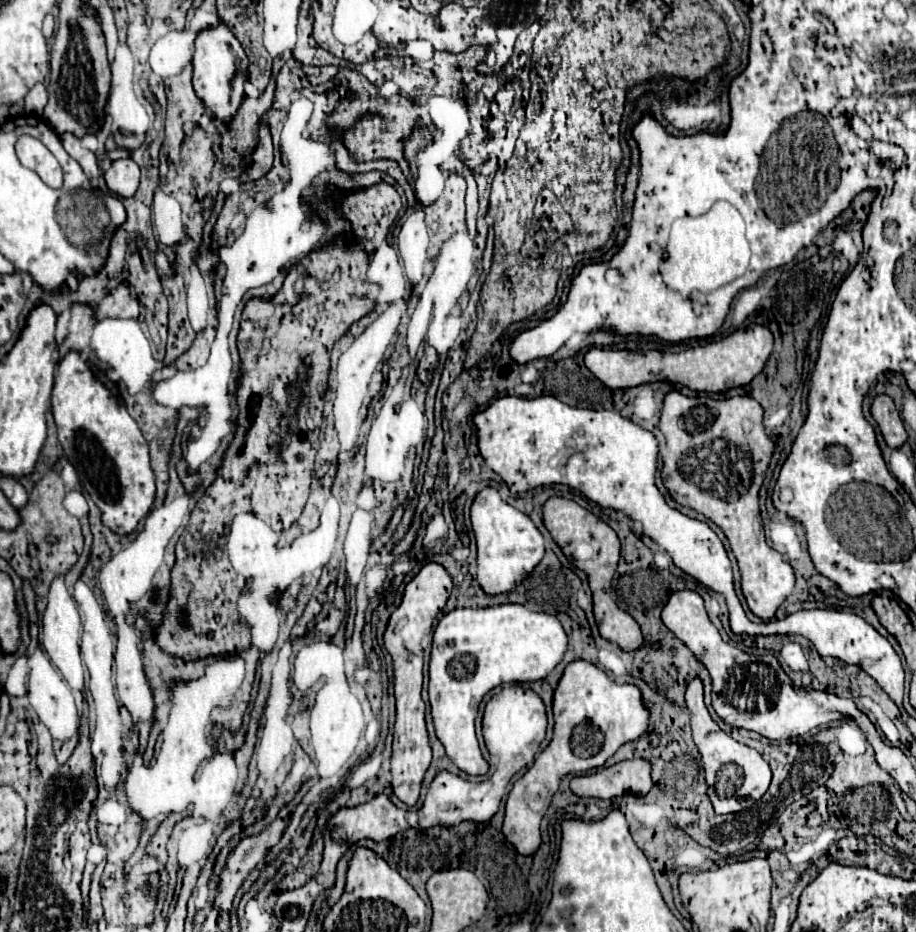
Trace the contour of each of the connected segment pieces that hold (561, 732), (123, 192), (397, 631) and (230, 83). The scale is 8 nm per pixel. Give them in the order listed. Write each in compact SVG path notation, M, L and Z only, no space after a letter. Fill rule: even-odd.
M572 661L566 665L552 699L554 737L550 745L536 757L534 765L514 783L508 801L502 833L520 855L534 855L540 845L540 821L552 795L568 773L584 773L598 769L610 759L620 745L638 739L648 727L648 711L640 699L636 685L618 685L588 661Z
M118 159L104 173L104 181L108 189L118 197L132 197L138 189L140 169L132 159Z
M438 563L424 565L418 575L406 585L402 603L398 609L390 615L386 633L384 633L384 647L392 655L394 661L394 691L396 691L396 723L394 723L394 745L392 745L392 789L394 795L406 803L408 807L416 805L420 797L420 785L424 779L424 773L432 759L432 749L428 743L426 723L424 723L424 701L420 697L422 691L422 665L424 665L424 653L422 653L422 637L430 633L432 623L438 615L438 611L444 609L448 595L452 591L452 579L448 571Z
M224 23L202 29L196 35L194 47L196 47L194 49L194 91L220 121L228 123L236 115L244 97L242 83L248 75L246 53L240 41L232 35L232 31Z

